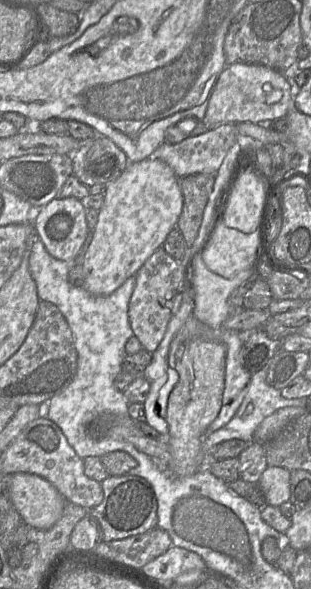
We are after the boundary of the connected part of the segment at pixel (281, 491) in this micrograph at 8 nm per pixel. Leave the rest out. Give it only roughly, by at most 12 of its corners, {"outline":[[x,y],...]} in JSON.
{"outline":[[268,466],[257,487],[268,506],[290,498],[290,471]]}

